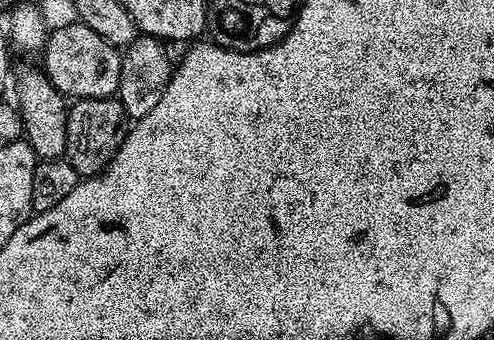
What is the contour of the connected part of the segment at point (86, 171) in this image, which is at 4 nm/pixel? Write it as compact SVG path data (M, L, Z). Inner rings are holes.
M83 97L69 106L66 114L66 152L79 178L96 177L104 172L124 143L128 118L122 102L113 97Z

